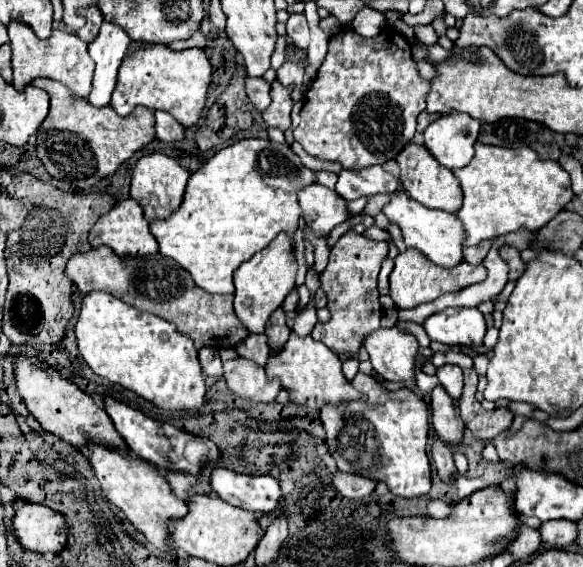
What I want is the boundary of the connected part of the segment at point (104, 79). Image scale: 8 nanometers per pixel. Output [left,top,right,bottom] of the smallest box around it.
[88,21,132,107]

